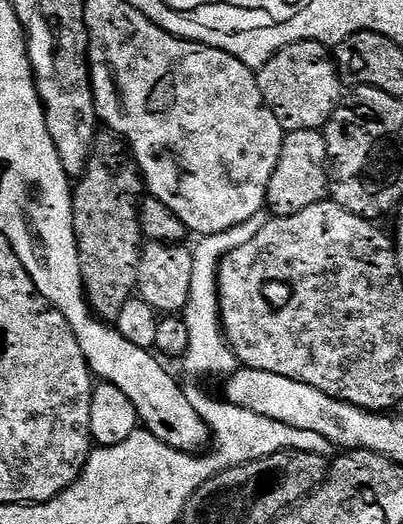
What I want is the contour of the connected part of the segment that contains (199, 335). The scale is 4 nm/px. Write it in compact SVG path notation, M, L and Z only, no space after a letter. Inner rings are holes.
M263 214L250 217L242 225L234 225L234 229L226 229L226 233L214 233L195 240L196 247L191 248L194 270L190 277L190 297L182 312L189 334L189 348L182 358L182 364L192 375L221 375L227 377L237 370L238 360L232 348L224 340L224 331L220 325L220 294L218 293L218 273L220 263L238 245L249 239L252 232L262 229L266 222Z

